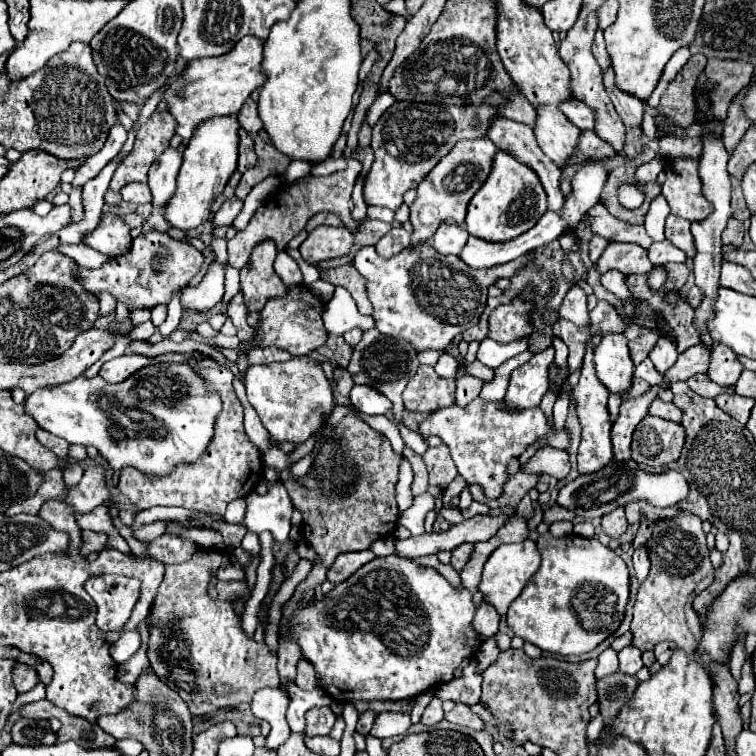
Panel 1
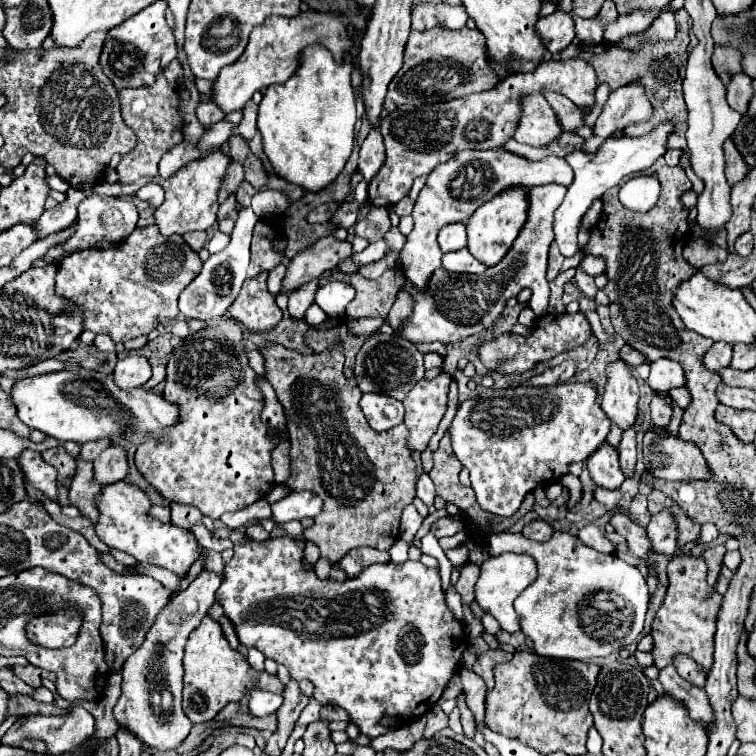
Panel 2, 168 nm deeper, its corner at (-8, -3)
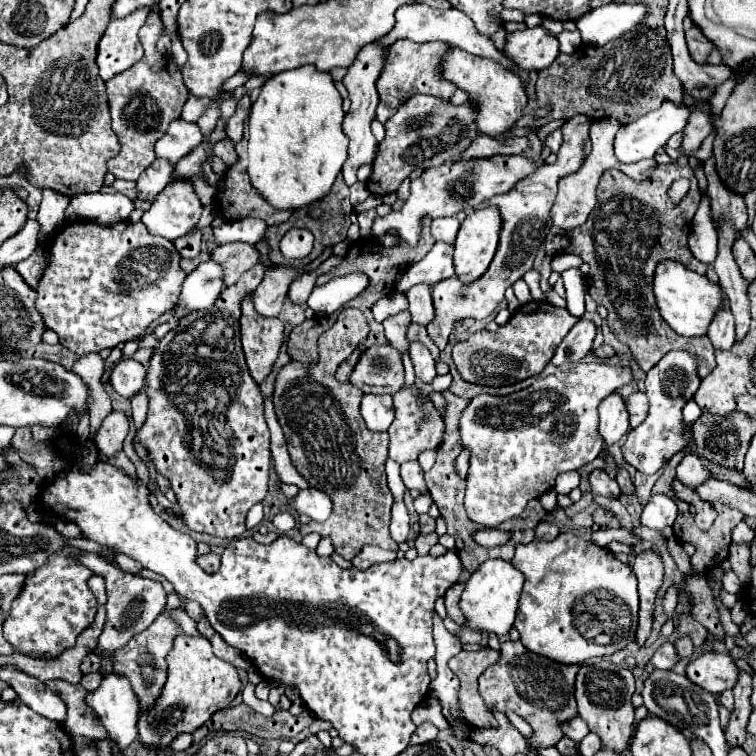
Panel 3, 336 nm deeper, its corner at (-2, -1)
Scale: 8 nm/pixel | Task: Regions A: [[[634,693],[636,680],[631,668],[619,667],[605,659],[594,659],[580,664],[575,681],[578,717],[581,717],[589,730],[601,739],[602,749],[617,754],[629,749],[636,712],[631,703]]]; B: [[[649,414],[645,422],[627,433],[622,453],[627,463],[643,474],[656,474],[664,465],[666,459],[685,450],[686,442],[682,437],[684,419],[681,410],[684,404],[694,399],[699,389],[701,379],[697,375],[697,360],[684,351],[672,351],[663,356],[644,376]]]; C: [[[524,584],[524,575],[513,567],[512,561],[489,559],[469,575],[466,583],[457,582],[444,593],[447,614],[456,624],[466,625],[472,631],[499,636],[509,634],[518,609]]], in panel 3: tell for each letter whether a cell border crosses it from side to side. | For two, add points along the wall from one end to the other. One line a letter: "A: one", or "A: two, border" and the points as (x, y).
A: one
B: one
C: two, border (464, 583), (459, 598), (459, 607), (464, 616), (464, 624)

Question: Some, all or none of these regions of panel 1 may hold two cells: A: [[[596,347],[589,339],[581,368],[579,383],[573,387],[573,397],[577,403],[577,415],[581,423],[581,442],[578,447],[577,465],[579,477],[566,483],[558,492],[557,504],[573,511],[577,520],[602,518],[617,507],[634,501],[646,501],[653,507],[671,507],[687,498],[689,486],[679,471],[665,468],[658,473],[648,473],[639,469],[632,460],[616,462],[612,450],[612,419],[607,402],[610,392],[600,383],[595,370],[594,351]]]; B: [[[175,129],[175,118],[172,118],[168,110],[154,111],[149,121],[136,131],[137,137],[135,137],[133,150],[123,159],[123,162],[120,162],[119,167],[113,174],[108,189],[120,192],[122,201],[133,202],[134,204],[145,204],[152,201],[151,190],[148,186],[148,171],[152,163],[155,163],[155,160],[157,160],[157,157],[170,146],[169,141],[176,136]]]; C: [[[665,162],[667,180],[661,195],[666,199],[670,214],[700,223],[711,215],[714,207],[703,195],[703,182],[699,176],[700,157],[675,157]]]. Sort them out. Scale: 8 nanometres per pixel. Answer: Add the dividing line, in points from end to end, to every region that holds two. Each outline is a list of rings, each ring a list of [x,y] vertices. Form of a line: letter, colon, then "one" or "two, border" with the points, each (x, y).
A: two, border (613, 460), (611, 459), (604, 466), (593, 472), (581, 474)
B: two, border (147, 183), (132, 181), (119, 191)
C: one

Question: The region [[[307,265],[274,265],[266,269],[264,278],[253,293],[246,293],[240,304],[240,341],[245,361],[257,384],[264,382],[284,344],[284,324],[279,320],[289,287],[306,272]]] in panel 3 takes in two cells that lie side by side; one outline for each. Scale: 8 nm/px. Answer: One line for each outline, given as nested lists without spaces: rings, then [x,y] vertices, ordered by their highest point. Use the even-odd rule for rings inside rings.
[[[274,265],[266,269],[264,278],[253,291],[253,304],[265,317],[279,317],[289,287],[306,272],[307,265]]]
[[[246,293],[240,304],[240,341],[244,352],[245,361],[251,376],[257,384],[264,382],[266,376],[270,374],[273,363],[276,362],[281,345],[284,344],[284,324],[279,317],[265,317],[257,312],[253,304],[253,294]]]

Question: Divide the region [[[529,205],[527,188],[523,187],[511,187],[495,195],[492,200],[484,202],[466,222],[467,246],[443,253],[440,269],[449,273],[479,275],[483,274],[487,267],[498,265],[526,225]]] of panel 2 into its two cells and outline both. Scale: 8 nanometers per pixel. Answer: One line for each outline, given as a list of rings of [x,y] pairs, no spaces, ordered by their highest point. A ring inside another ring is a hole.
[[[511,187],[479,206],[466,222],[468,242],[466,248],[470,254],[487,267],[498,265],[500,260],[506,257],[507,251],[514,245],[514,240],[526,225],[529,205],[527,188]]]
[[[465,247],[443,253],[440,269],[449,273],[479,275],[487,270],[487,266],[475,259]]]

